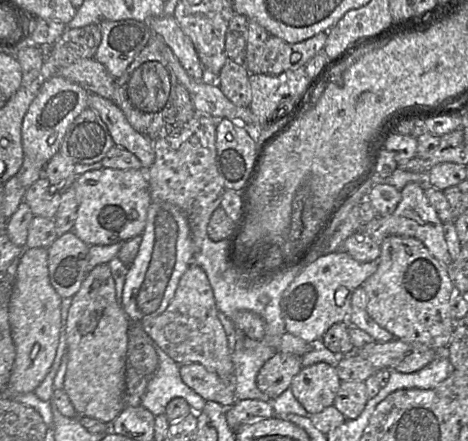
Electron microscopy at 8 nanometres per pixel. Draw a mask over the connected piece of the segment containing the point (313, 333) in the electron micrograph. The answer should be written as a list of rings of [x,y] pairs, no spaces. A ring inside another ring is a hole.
[[[345,251],[324,255],[306,266],[282,295],[286,331],[309,344],[317,344],[332,325],[348,324],[354,291],[377,271],[377,267],[377,261],[359,262]]]

